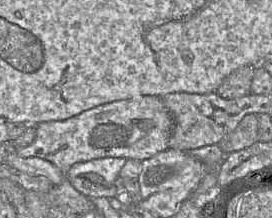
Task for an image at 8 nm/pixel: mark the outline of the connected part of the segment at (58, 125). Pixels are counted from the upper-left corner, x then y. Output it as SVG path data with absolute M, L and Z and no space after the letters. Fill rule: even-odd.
M137 96L98 105L65 120L39 123L34 141L16 152L22 158L45 159L66 176L73 164L93 159L149 159L169 148L172 128L172 117L160 97Z

